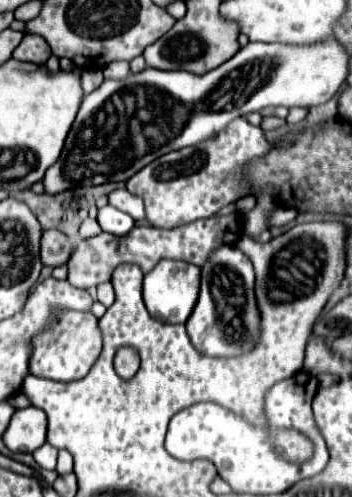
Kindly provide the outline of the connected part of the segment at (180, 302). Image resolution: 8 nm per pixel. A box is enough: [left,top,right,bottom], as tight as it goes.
[144,261,200,323]

